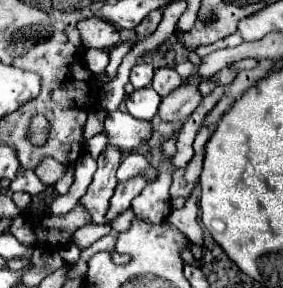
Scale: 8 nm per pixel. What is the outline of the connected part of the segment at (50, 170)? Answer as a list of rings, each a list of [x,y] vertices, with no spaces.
[[[44,160],[38,168],[36,168],[36,174],[40,176],[42,182],[54,186],[64,174],[66,174],[66,168],[62,168],[62,164],[58,164],[56,160]]]

